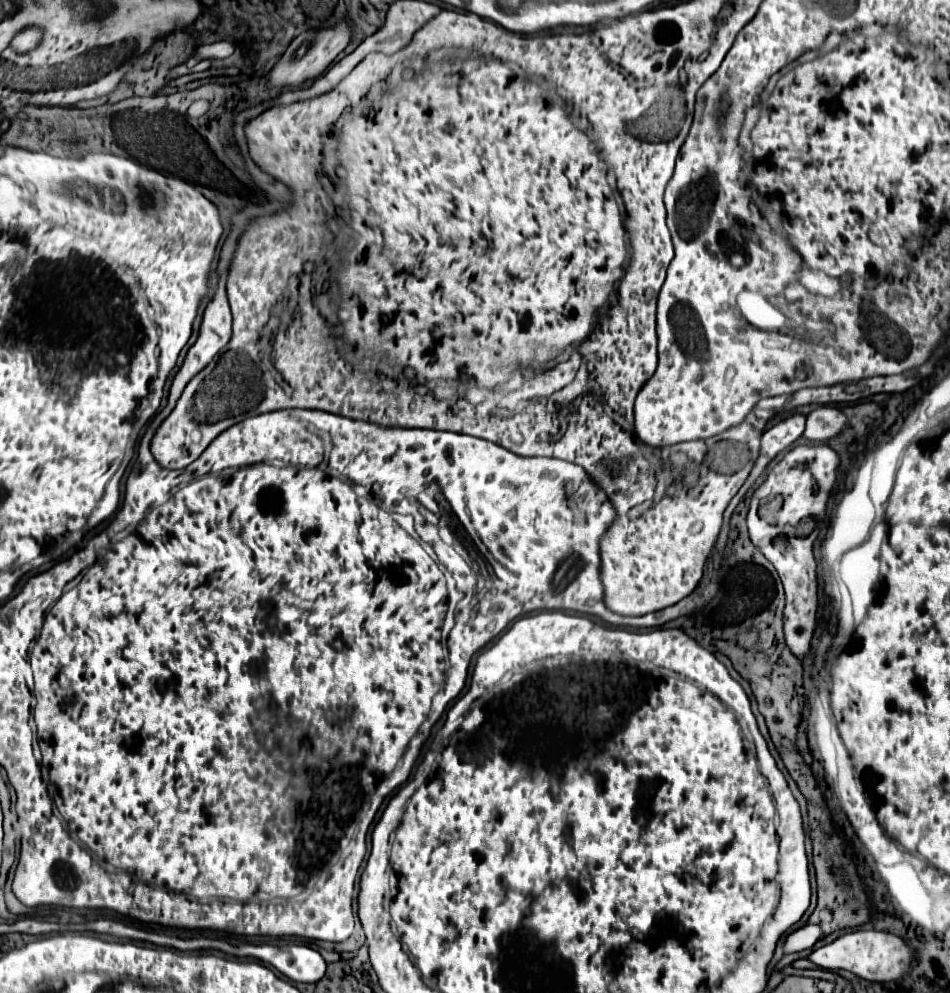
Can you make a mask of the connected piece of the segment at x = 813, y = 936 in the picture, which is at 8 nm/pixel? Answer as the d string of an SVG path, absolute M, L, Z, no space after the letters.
M807 924L795 932L791 932L785 940L785 954L791 954L791 952L801 952L801 950L807 950L807 948L813 948L815 942L823 936L821 928L817 924Z

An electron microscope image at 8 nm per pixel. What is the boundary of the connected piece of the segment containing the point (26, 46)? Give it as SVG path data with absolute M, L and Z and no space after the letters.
M28 27L13 36L11 48L19 54L27 54L41 44L41 33L35 27Z

